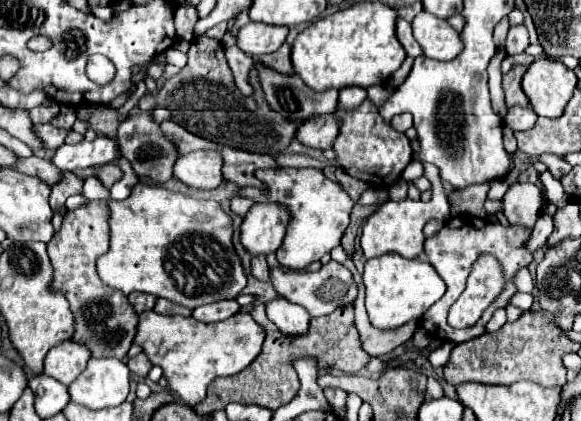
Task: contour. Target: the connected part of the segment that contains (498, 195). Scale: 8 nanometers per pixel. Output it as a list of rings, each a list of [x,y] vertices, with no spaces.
[[[503,180],[492,181],[488,191],[488,198],[493,200],[502,200],[508,188],[508,183]]]

